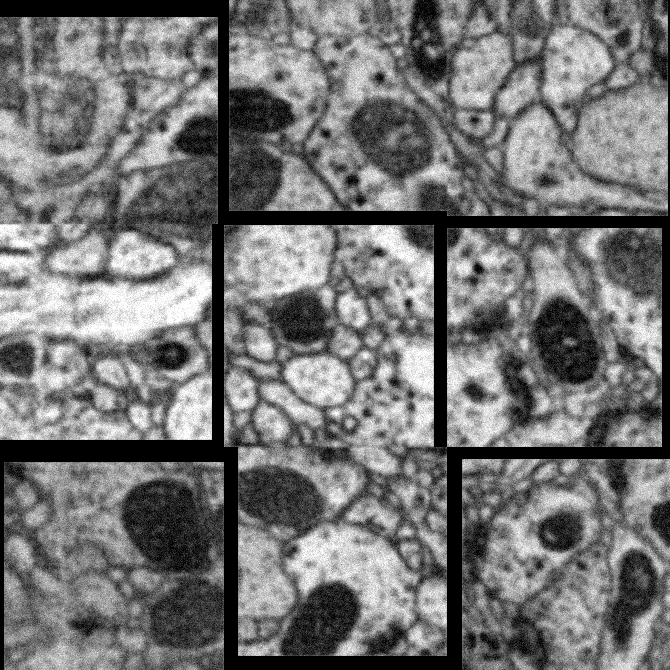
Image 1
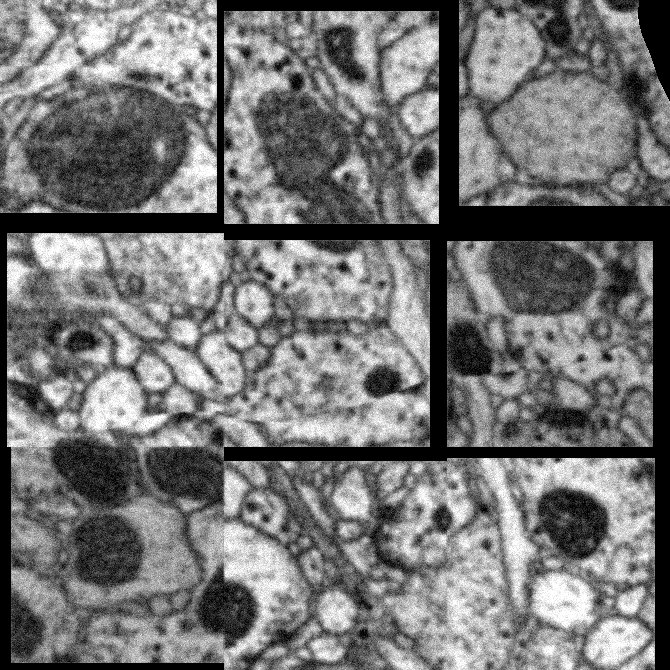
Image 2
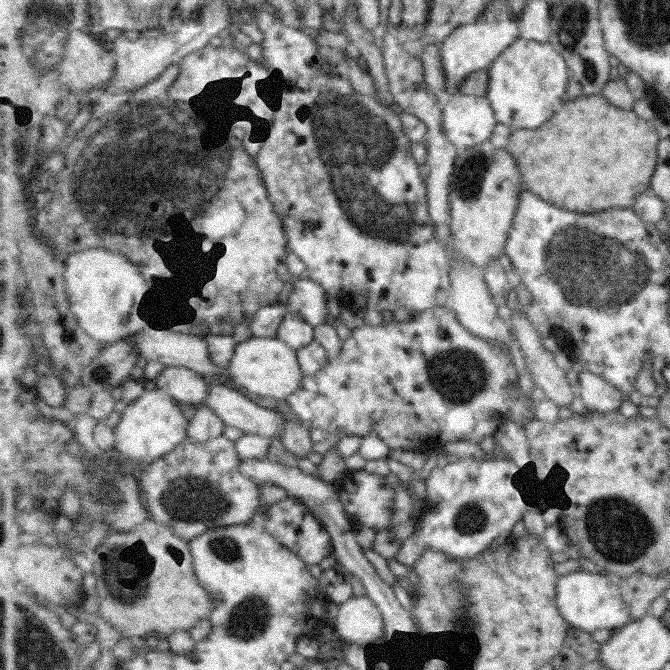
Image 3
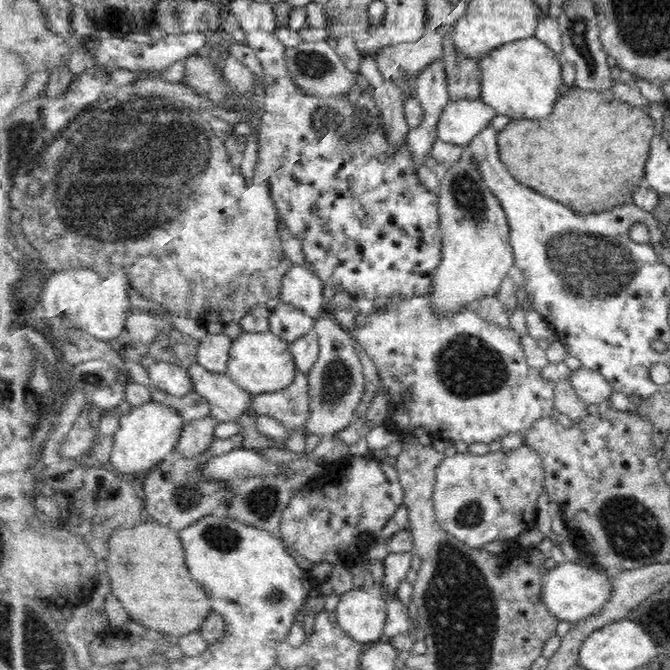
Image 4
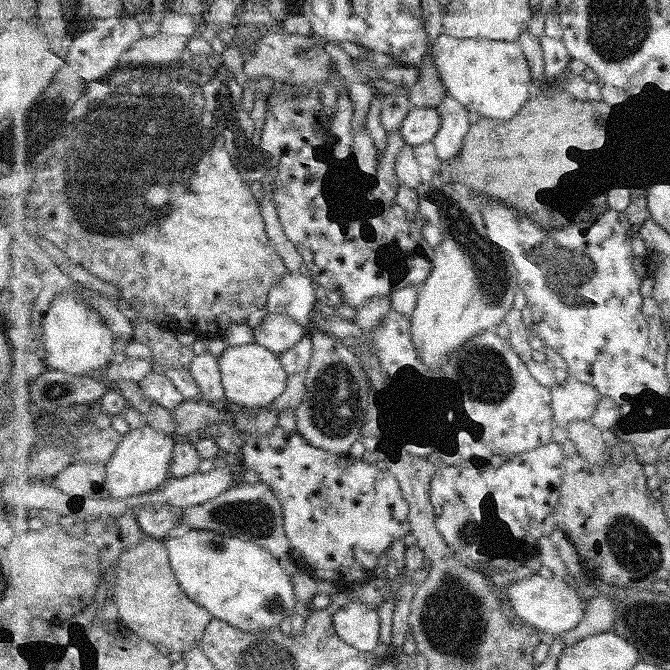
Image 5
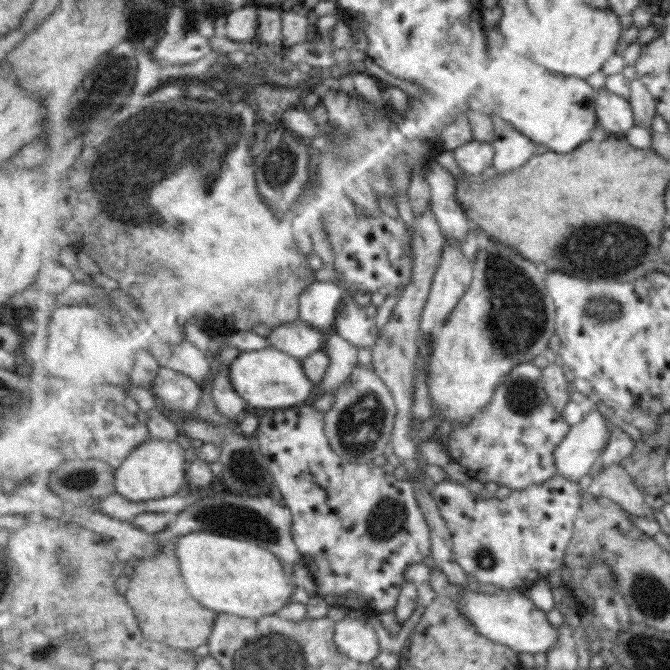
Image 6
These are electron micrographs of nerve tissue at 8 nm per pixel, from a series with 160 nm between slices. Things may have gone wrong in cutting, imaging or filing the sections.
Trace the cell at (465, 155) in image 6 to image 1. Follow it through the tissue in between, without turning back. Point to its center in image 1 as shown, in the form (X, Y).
(523, 87)

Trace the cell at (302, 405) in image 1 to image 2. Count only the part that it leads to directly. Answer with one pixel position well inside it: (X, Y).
(191, 371)

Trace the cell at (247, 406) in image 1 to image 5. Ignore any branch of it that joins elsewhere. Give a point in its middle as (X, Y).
(158, 387)

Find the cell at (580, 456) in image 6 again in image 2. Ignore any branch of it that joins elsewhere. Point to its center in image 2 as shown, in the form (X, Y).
(570, 395)

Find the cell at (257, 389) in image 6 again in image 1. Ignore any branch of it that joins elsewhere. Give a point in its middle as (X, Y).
(324, 380)

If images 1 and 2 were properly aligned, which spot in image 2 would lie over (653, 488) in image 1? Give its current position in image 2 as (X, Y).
(549, 477)

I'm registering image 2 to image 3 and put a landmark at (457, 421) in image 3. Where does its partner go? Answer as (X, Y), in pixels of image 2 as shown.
(413, 421)

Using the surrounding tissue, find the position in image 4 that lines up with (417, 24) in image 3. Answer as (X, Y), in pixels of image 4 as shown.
(409, 30)

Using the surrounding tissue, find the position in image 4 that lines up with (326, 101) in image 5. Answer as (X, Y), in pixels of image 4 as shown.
(329, 112)

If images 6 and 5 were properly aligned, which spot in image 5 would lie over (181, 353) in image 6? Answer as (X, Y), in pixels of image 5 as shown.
(150, 356)

